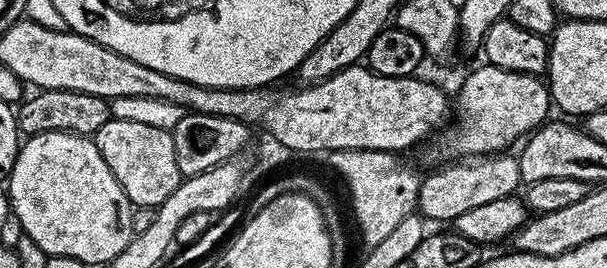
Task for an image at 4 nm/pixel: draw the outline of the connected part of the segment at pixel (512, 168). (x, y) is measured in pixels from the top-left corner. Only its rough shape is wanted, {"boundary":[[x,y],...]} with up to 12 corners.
{"boundary":[[515,156],[456,159],[420,182],[420,217],[454,223],[521,188]]}

